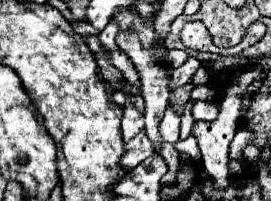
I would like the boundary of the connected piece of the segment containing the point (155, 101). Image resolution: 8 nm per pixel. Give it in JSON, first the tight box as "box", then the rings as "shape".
{"box":[118,31,172,147],"shape":[[[120,31],[118,33],[118,47],[132,59],[132,63],[140,75],[142,97],[146,101],[146,111],[144,111],[146,133],[148,133],[152,145],[158,147],[158,143],[162,141],[162,137],[158,133],[158,123],[160,123],[162,113],[168,105],[168,97],[170,97],[168,81],[170,81],[172,69],[166,69],[166,67],[162,69],[162,65],[158,65],[152,59],[152,55],[142,49],[140,39],[134,33]]]}

